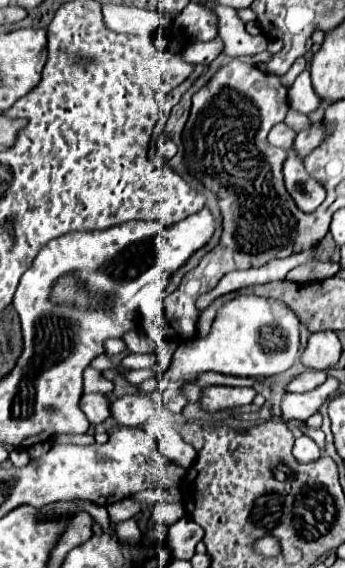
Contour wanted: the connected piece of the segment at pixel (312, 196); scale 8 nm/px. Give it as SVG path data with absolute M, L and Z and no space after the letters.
M288 151L288 159L284 163L284 181L286 181L286 189L288 193L294 197L296 205L306 211L312 213L320 207L320 203L324 201L324 187L314 181L312 177L308 177L308 173L304 171L302 159L294 157L294 151Z

